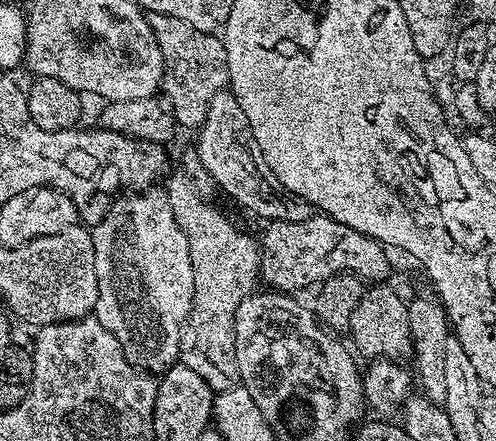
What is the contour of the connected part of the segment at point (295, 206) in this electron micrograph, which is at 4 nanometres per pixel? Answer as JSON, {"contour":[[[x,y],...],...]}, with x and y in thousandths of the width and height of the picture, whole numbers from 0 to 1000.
{"contour":[[[448,206],[423,224],[423,252],[415,252],[399,308],[391,345],[403,354],[407,379],[415,379],[446,440],[484,456],[488,472],[532,492],[534,503],[607,501],[631,490],[629,465],[617,460],[617,451],[581,438],[544,379],[536,379],[536,361],[528,361],[528,342],[520,342],[520,315],[512,315],[512,297],[504,297],[496,252],[488,252],[466,206]]]}

